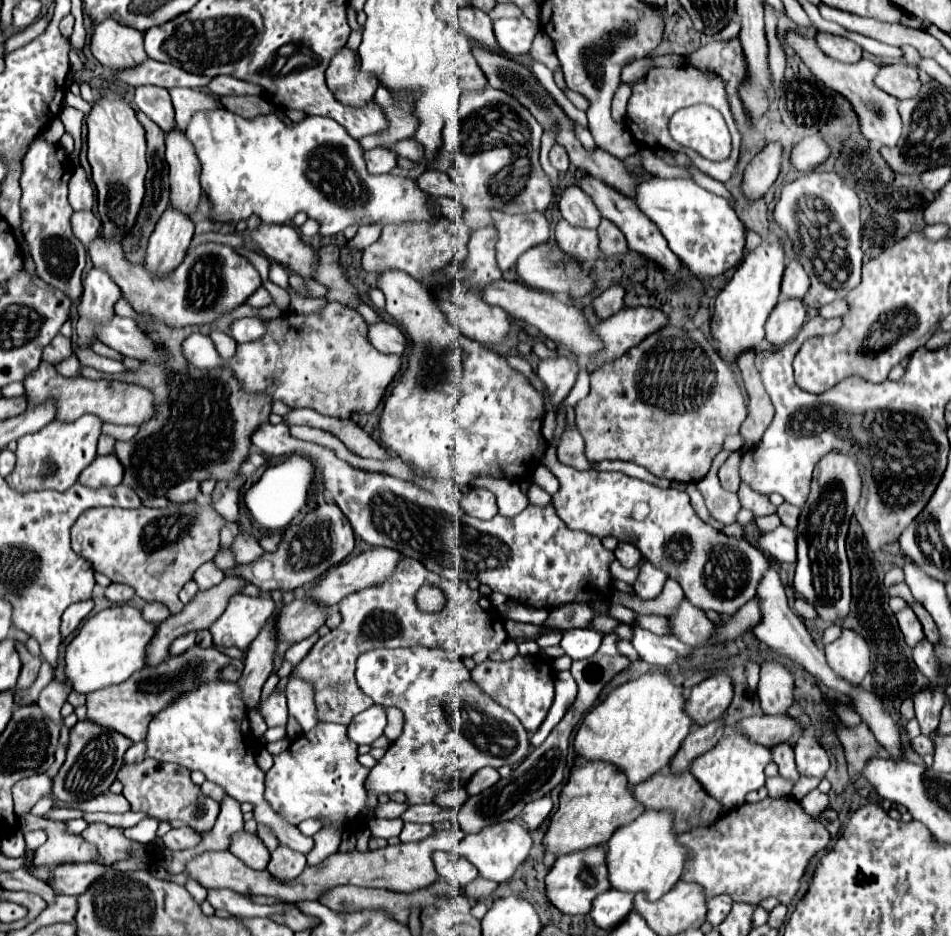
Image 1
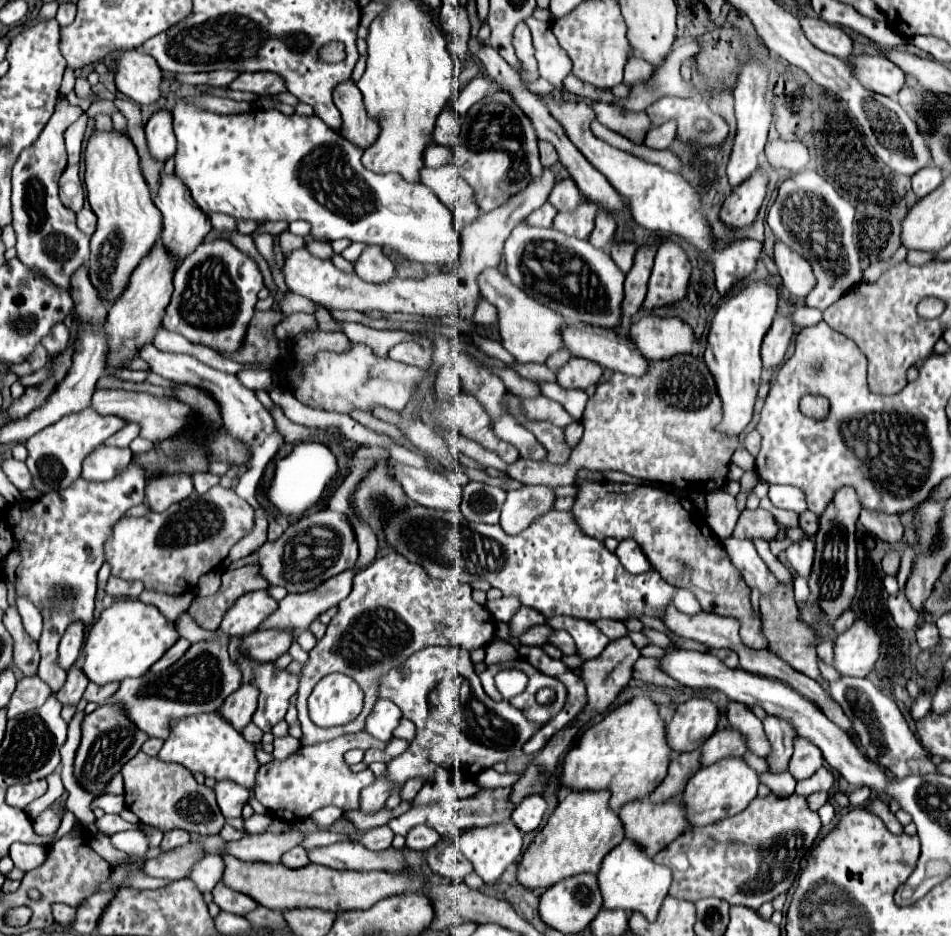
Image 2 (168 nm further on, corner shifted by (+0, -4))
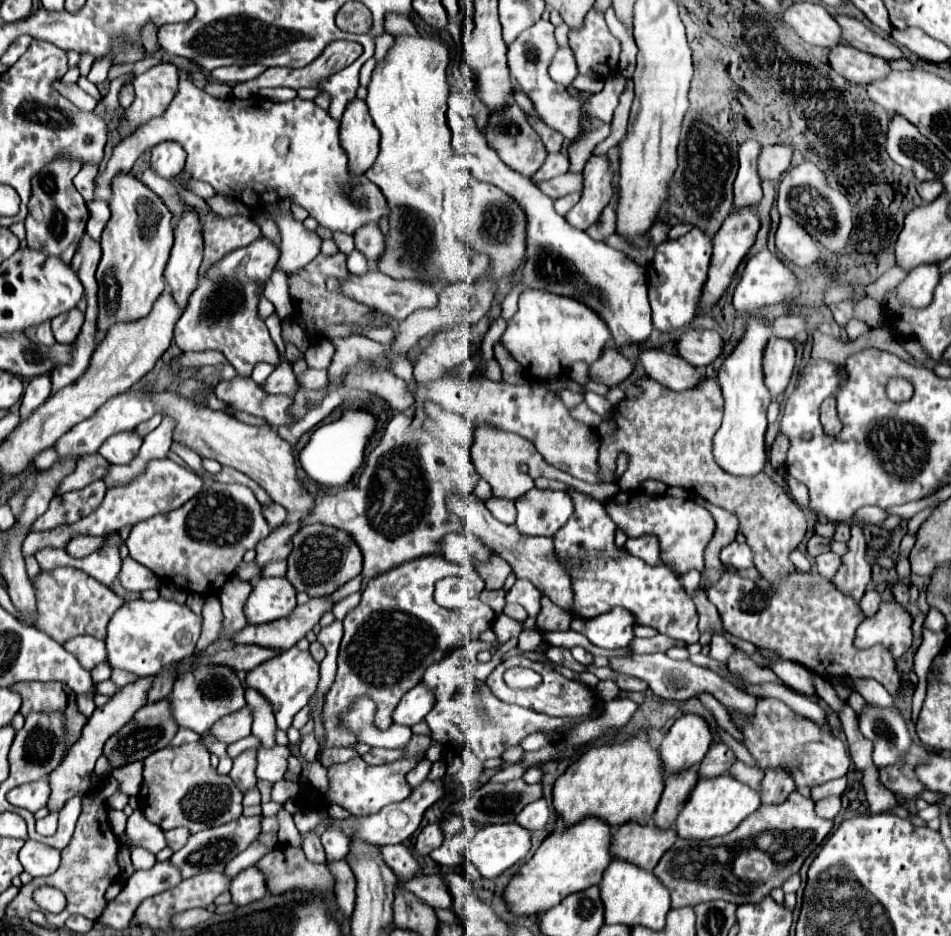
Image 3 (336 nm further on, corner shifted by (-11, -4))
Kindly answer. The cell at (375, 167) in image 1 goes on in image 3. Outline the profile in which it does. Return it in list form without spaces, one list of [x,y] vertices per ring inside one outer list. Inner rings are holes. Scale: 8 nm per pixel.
[[[416,33],[416,35],[396,35],[394,39],[394,45],[388,49],[386,57],[376,65],[374,73],[372,73],[372,81],[368,85],[368,97],[366,97],[366,103],[370,107],[370,115],[374,119],[374,125],[378,127],[380,131],[380,153],[378,153],[378,159],[374,161],[374,165],[366,171],[366,177],[374,183],[378,183],[378,187],[382,187],[382,193],[386,195],[388,203],[390,203],[390,209],[392,209],[392,217],[390,217],[390,237],[388,237],[388,243],[386,243],[386,251],[382,255],[382,263],[378,263],[378,269],[390,277],[396,277],[396,279],[420,279],[420,281],[430,281],[430,277],[438,277],[440,271],[438,267],[434,265],[434,259],[432,259],[432,243],[436,243],[436,229],[440,225],[440,215],[442,215],[442,191],[444,187],[436,187],[438,185],[438,175],[442,173],[442,161],[450,155],[454,155],[452,147],[450,147],[450,129],[446,127],[446,111],[448,111],[448,95],[450,95],[450,85],[448,85],[448,65],[450,65],[450,53],[446,49],[446,45],[438,39],[438,37],[432,37],[432,35],[422,35],[422,33]]]

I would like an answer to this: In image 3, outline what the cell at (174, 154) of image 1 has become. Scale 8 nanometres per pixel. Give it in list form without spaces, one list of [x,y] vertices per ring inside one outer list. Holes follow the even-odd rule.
[[[184,211],[174,227],[174,247],[164,271],[166,283],[184,309],[190,293],[198,285],[198,267],[202,263],[204,237],[202,237],[202,219],[196,211]]]

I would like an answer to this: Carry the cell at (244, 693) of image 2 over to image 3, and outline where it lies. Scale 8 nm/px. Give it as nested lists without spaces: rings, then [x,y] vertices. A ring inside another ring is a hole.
[[[246,705],[240,711],[230,713],[230,715],[222,717],[220,721],[216,721],[210,731],[214,731],[214,735],[218,735],[218,739],[222,743],[230,745],[242,737],[248,737],[250,727],[252,727],[252,709]]]

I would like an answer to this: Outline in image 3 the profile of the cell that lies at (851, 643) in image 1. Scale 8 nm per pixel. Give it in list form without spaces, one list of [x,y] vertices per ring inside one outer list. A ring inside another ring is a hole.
[[[882,603],[876,615],[858,625],[854,647],[870,649],[874,645],[886,647],[898,659],[912,645],[912,617],[898,603]]]

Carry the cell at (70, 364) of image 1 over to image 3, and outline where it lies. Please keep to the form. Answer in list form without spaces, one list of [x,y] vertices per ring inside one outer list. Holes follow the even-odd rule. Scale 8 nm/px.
[[[38,375],[34,377],[24,391],[22,397],[22,407],[20,407],[20,423],[24,423],[46,399],[50,397],[50,377],[48,375]]]

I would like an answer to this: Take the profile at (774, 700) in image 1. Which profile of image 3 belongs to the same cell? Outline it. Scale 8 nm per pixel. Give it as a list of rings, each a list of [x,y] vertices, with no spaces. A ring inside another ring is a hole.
[[[770,767],[762,779],[762,803],[780,803],[796,789],[790,769]]]

